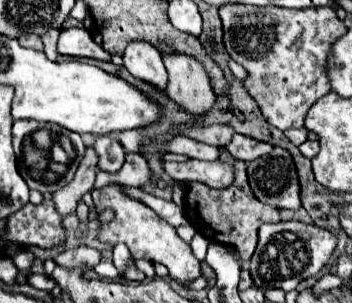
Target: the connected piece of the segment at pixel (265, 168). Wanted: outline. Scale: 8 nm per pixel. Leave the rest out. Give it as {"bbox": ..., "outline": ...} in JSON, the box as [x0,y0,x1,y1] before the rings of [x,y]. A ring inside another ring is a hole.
{"bbox":[248,147,300,209],"outline":[[[274,147],[266,157],[258,157],[248,163],[248,181],[258,201],[276,209],[300,209],[300,181],[292,155]]]}

